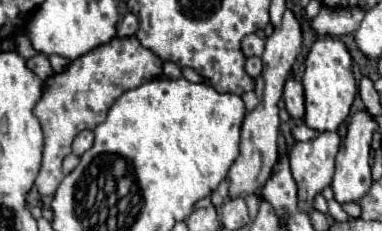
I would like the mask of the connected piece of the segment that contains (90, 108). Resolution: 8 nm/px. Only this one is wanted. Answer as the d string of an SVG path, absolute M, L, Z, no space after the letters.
M135 36L113 38L107 44L101 44L95 50L73 60L61 74L53 74L45 80L43 96L33 110L33 114L41 122L45 136L43 162L35 180L39 194L53 196L59 188L61 180L65 178L65 174L61 172L61 162L67 154L71 154L73 138L81 130L95 130L95 126L105 120L107 108L111 108L111 104L125 90L137 88L139 84L157 78L161 74L161 64L163 62L151 50L143 48Z

